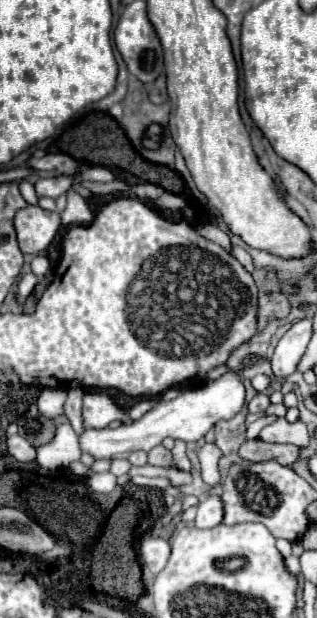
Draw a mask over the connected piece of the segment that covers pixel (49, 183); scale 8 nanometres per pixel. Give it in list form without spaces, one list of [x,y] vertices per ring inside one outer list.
[[[56,176],[56,178],[38,178],[38,182],[34,184],[36,188],[36,196],[48,196],[48,198],[58,198],[60,194],[68,192],[70,186],[74,184],[74,176]]]

